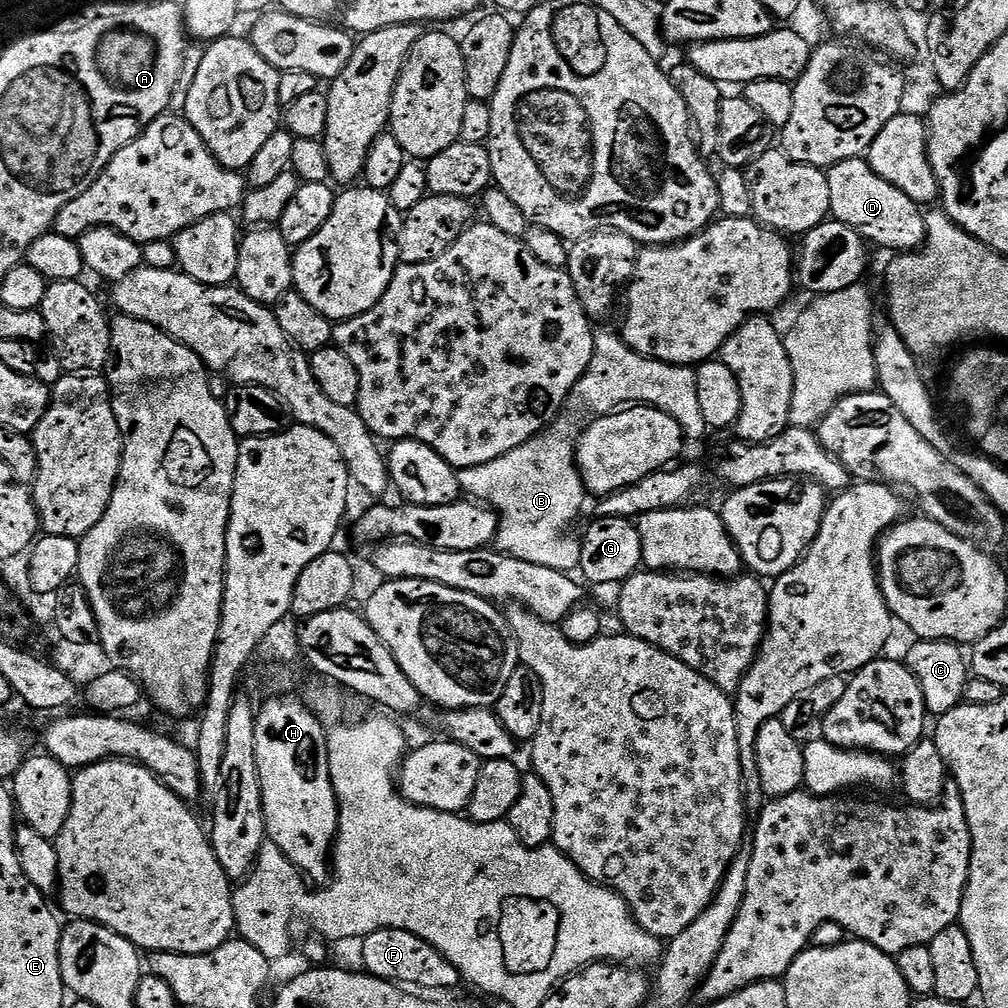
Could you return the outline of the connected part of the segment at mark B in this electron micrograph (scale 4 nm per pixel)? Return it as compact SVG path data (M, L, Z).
M597 331L595 338L596 345L588 371L568 395L567 407L544 431L527 440L522 446L502 454L502 458L494 458L494 462L486 462L482 466L474 466L459 473L461 489L467 495L469 492L472 495L469 497L473 501L483 502L500 517L500 529L496 531L494 541L499 551L522 562L534 562L538 566L550 566L554 570L566 573L571 573L580 567L582 544L568 531L584 508L586 489L584 480L580 477L580 469L577 467L577 445L590 418L611 416L613 412L621 411L625 406L651 406L670 414L670 418L678 421L689 441L700 440L710 432L706 418L702 418L702 405L698 400L698 382L696 373L691 367L668 364L664 360L653 360L651 356L643 356L617 333L615 336L612 332Z

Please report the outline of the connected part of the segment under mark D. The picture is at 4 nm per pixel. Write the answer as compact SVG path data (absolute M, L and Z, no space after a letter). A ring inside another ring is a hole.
M867 159L843 160L827 169L830 186L830 216L852 227L858 235L873 244L893 248L903 254L919 249L926 240L925 213L921 205L913 202L906 193L882 178L868 164Z

